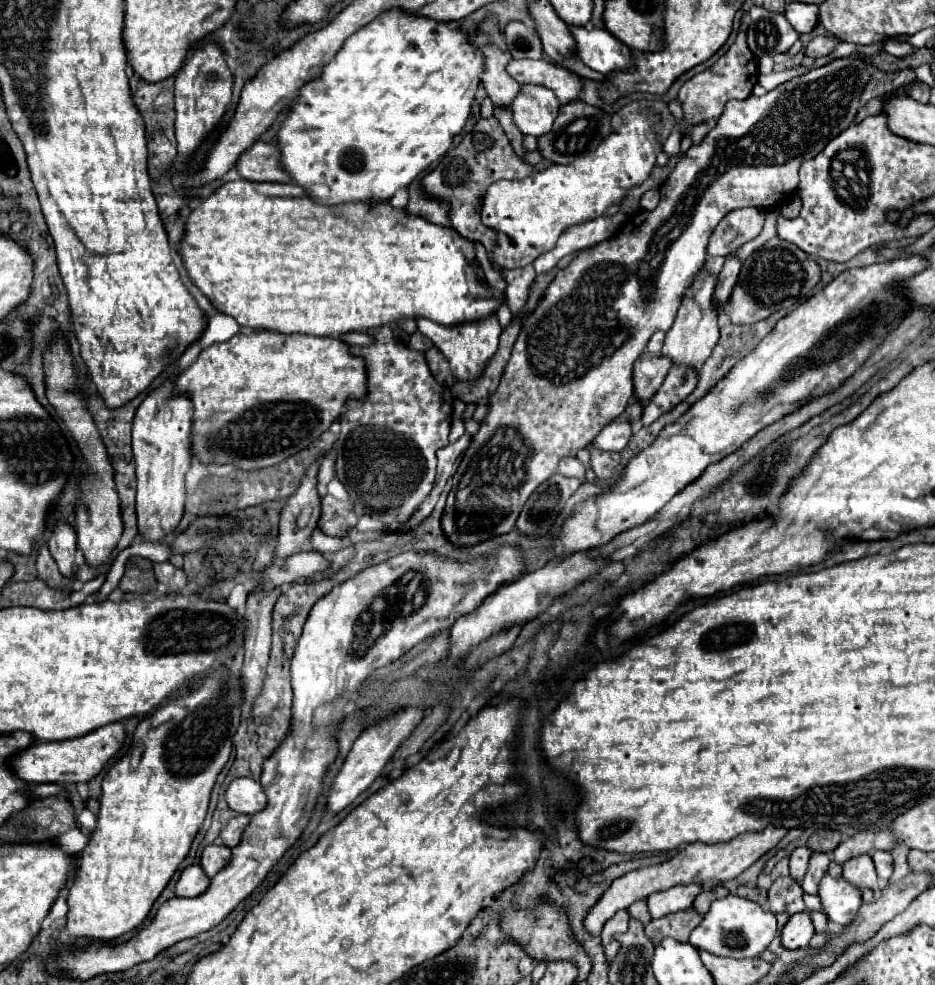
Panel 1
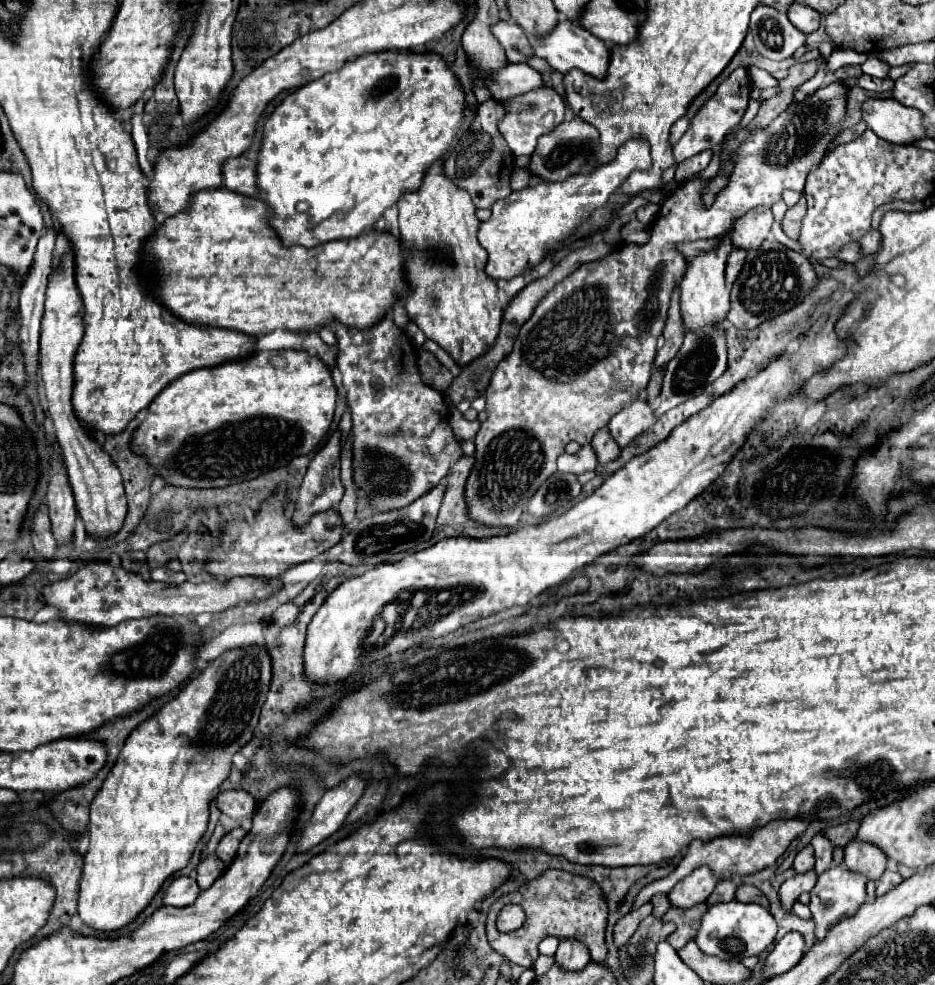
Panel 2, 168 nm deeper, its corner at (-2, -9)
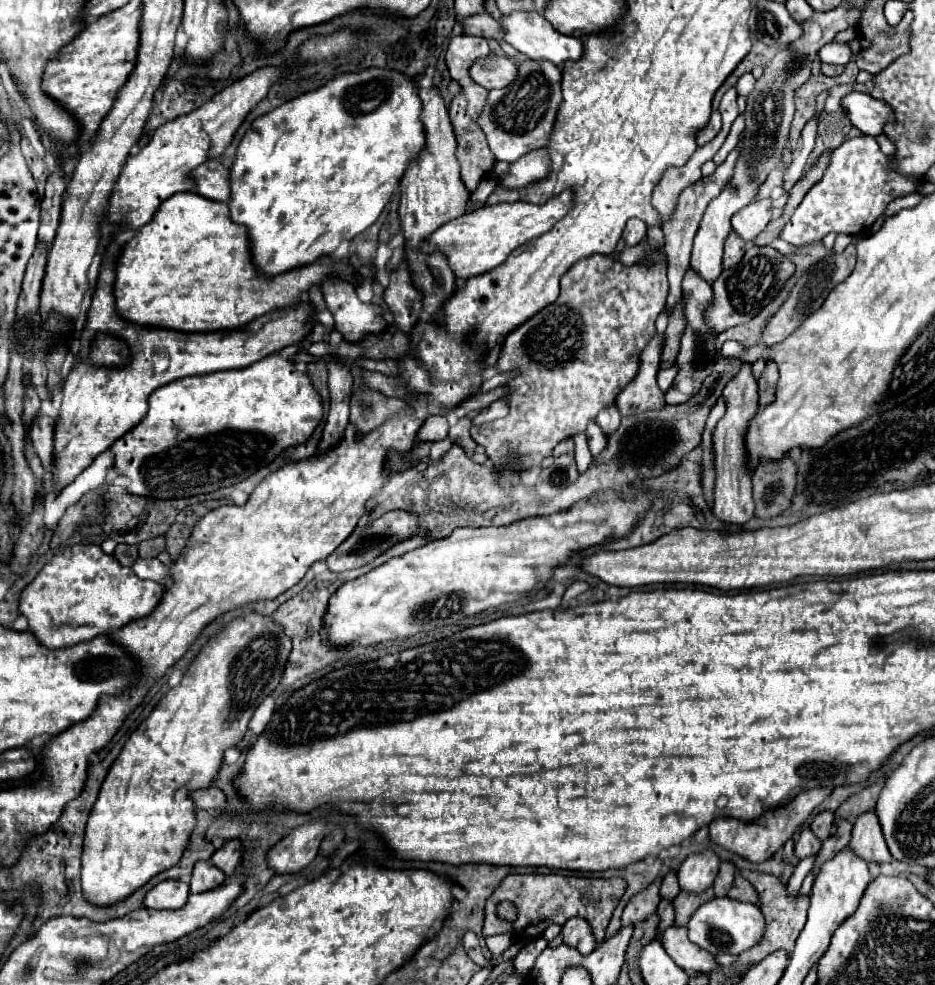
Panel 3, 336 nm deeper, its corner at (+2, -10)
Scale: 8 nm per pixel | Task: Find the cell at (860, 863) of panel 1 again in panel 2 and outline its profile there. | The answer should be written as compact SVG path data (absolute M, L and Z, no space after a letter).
M853 839L845 847L845 867L875 883L885 871L885 863L887 863L887 857L883 855L883 851L871 843L863 845Z

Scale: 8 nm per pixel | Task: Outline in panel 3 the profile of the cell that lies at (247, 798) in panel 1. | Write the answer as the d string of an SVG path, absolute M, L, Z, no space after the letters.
M217 786L195 790L189 796L195 802L195 806L203 808L203 810L217 810L217 808L221 808L225 804L225 794Z

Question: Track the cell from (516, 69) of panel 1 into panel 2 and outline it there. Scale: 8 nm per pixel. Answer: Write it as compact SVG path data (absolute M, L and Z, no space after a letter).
M509 63L503 69L499 69L493 77L495 77L495 83L487 85L487 87L491 89L493 97L499 103L507 101L507 97L523 95L531 89L539 89L545 85L543 75L539 71L535 71L533 67L523 65L523 63L519 63L519 65Z

